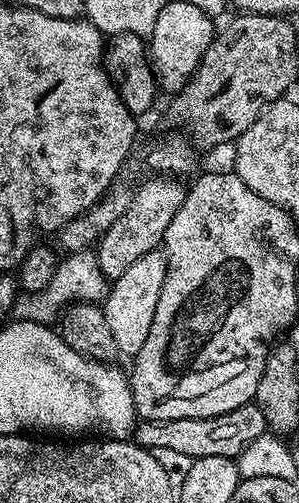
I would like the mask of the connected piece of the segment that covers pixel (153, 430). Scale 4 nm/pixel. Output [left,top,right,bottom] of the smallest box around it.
[134,402,268,460]

